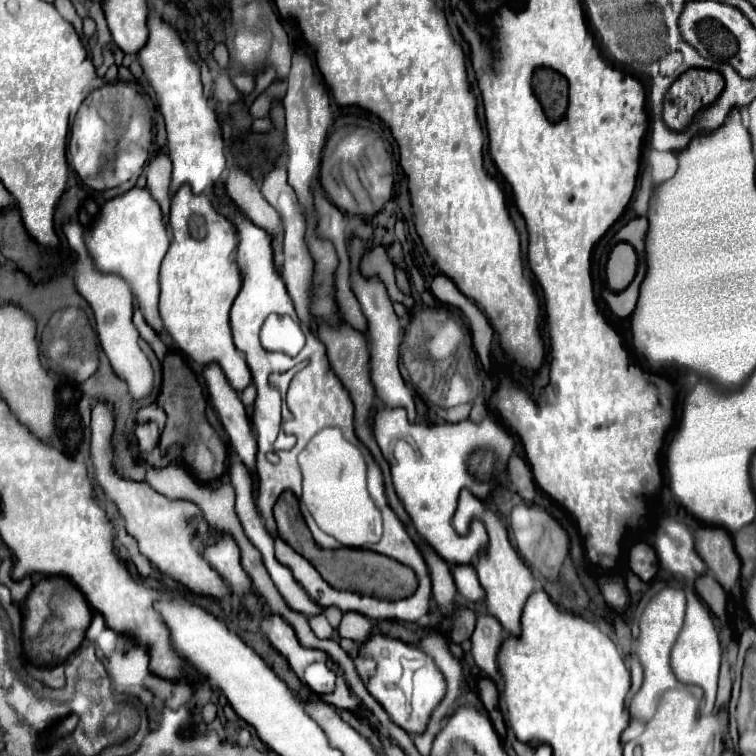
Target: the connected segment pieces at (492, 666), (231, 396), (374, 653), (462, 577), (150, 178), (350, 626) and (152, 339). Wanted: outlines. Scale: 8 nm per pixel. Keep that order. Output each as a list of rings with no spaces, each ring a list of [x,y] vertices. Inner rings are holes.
[[[483,614],[477,618],[475,624],[475,632],[471,636],[471,656],[475,660],[475,664],[481,668],[481,672],[491,678],[497,686],[499,682],[499,674],[497,674],[497,664],[495,664],[495,652],[499,650],[499,642],[503,640],[505,630],[499,624],[499,620],[495,620],[489,614]]]
[[[215,362],[211,366],[205,364],[201,372],[207,382],[211,402],[221,418],[221,424],[229,436],[229,444],[235,456],[255,474],[257,442],[239,394],[231,388],[231,384],[227,384],[227,376],[223,376],[223,370],[219,368],[219,364]]]
[[[383,634],[375,636],[371,644],[359,644],[359,656],[369,656],[377,664],[367,680],[367,690],[385,708],[389,718],[409,734],[423,732],[433,708],[445,696],[445,678],[435,668],[435,662],[419,648]]]
[[[453,564],[451,566],[451,574],[455,578],[455,586],[457,592],[469,600],[469,602],[483,602],[485,592],[477,580],[477,572],[473,568],[473,564]]]
[[[157,150],[147,164],[147,188],[159,202],[165,220],[169,220],[169,188],[171,188],[171,160],[163,150]]]
[[[345,612],[343,614],[343,634],[341,634],[341,638],[351,638],[355,642],[363,642],[373,632],[375,632],[375,626],[369,618],[361,616],[359,612]]]
[[[136,310],[133,315],[133,323],[137,328],[141,338],[149,344],[157,358],[162,364],[162,385],[163,386],[163,368],[165,368],[165,354],[167,348],[163,343],[160,335],[158,335],[144,320],[140,310]],[[164,361],[164,362],[163,362]]]

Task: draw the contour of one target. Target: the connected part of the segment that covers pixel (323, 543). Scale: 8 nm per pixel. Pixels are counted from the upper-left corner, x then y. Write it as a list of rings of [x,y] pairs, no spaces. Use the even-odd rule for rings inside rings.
[[[317,528],[317,532],[313,532],[313,538],[315,538],[317,546],[321,546],[321,548],[341,548],[341,544],[337,544],[337,540],[335,540],[335,538],[327,536],[327,534],[325,534],[325,532],[321,532],[319,528]]]

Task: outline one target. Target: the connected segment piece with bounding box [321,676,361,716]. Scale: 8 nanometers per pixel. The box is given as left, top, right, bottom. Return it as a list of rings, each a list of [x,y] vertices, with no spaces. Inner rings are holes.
[[[337,676],[337,684],[335,684],[335,692],[331,692],[331,696],[321,696],[323,700],[327,700],[329,704],[337,706],[337,708],[347,708],[351,712],[357,712],[361,716],[361,708],[359,708],[359,700],[355,700],[355,696],[351,696],[351,690],[345,684],[343,676]]]

